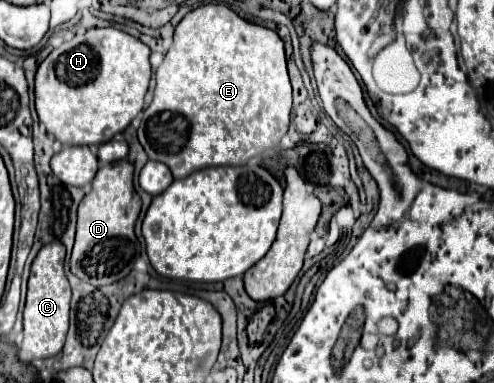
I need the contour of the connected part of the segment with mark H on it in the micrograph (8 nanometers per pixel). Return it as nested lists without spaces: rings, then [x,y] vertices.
[[[96,27],[78,33],[74,39],[56,47],[38,67],[34,95],[40,123],[62,145],[102,145],[110,141],[116,133],[122,133],[144,107],[144,97],[152,77],[148,57],[150,57],[148,45],[120,29]]]

